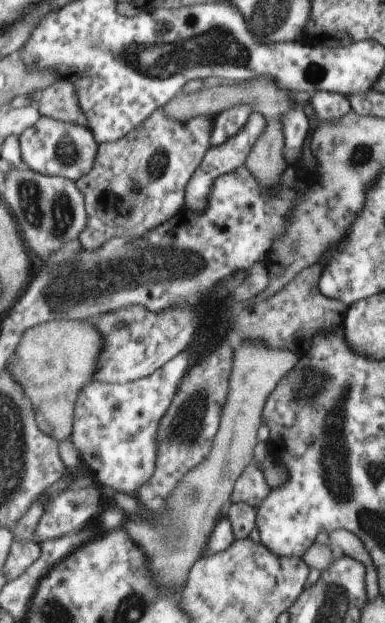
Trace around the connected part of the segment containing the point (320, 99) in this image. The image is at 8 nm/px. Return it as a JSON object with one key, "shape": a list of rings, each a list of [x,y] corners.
{"shape":[[[317,91],[310,96],[309,105],[312,108],[316,125],[342,118],[352,111],[349,99],[339,93]]]}

